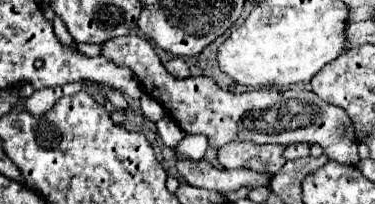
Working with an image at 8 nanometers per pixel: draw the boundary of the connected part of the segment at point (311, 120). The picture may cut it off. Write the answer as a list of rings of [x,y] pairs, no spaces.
[[[123,35],[105,41],[101,45],[101,55],[119,67],[131,69],[141,87],[147,87],[147,95],[159,101],[185,133],[205,135],[213,149],[233,141],[249,141],[257,145],[319,143],[329,159],[343,165],[359,163],[357,139],[353,135],[351,121],[345,117],[345,111],[337,109],[335,105],[325,105],[325,101],[321,101],[311,91],[253,89],[245,93],[231,93],[219,89],[209,77],[175,79],[159,63],[159,57],[155,55],[149,41],[139,35]]]

